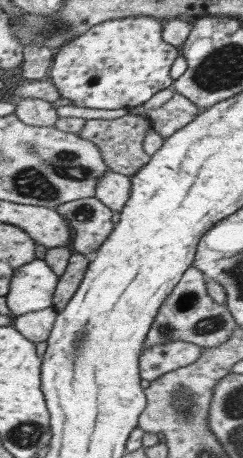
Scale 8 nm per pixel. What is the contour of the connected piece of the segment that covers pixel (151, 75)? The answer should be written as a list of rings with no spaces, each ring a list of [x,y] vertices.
[[[127,16],[93,25],[59,48],[49,70],[52,84],[75,106],[117,110],[142,105],[174,82],[170,70],[180,51],[163,42],[163,25],[164,19],[155,16]]]

